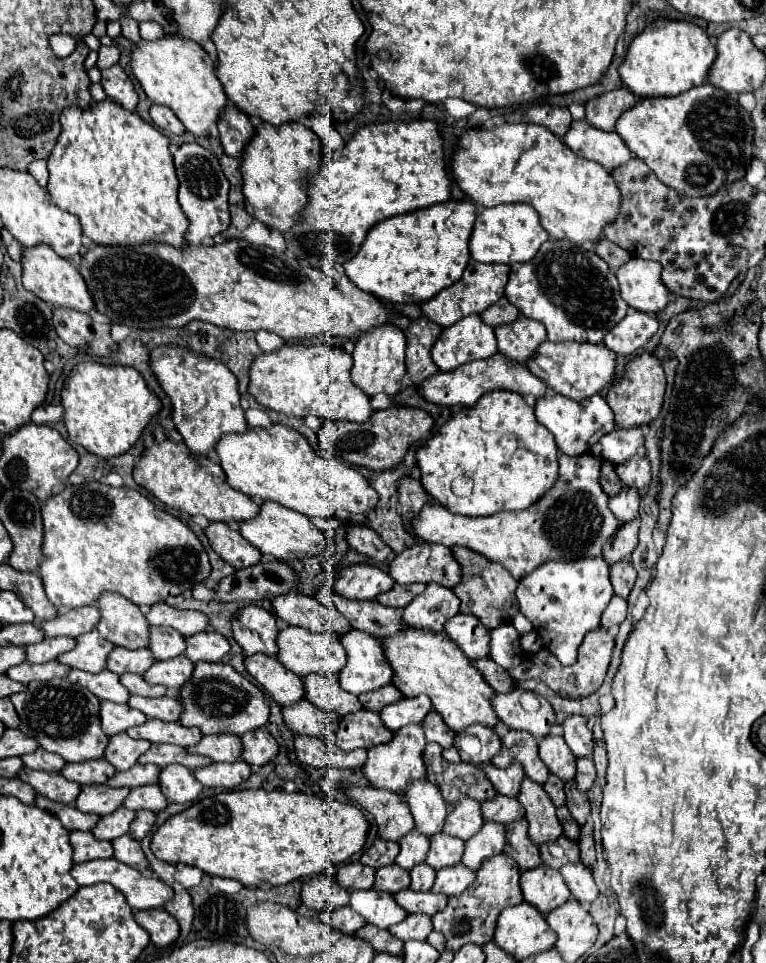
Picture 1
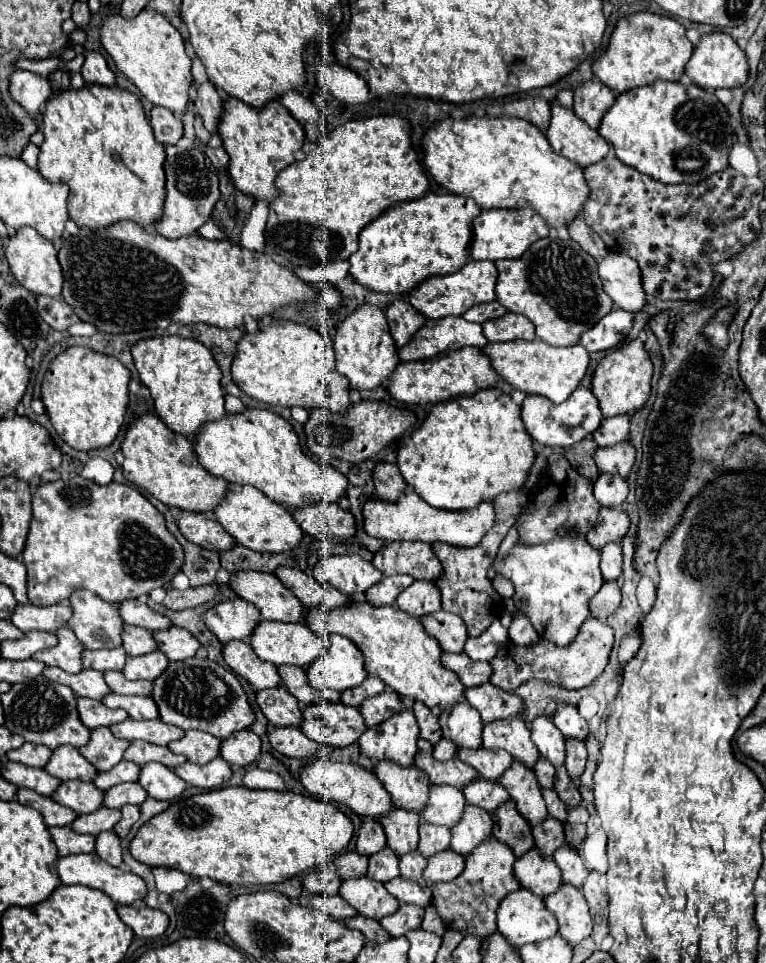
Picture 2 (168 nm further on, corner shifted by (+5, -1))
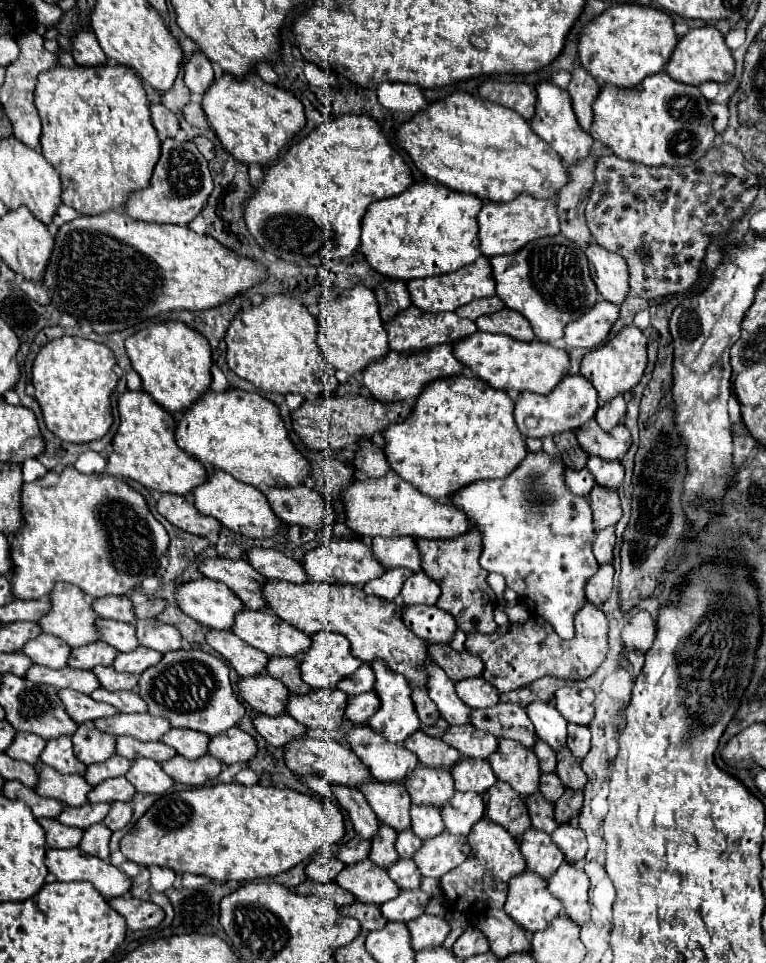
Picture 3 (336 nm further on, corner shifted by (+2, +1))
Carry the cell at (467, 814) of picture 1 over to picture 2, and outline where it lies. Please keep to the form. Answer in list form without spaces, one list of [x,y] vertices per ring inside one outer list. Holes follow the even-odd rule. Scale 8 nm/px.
[[[431,785],[429,799],[419,815],[427,823],[453,827],[463,815],[463,807],[465,807],[465,797],[461,789],[453,785]]]

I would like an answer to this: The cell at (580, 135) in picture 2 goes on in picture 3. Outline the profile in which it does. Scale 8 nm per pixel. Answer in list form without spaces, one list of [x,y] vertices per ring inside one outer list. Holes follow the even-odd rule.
[[[542,81],[536,87],[536,91],[538,91],[536,115],[532,117],[532,125],[530,125],[534,129],[534,133],[540,135],[546,143],[550,143],[550,147],[562,157],[562,163],[566,163],[566,167],[580,159],[586,159],[586,155],[590,155],[590,151],[594,147],[594,139],[590,139],[588,131],[578,127],[578,119],[574,115],[568,91],[556,87],[550,81]]]

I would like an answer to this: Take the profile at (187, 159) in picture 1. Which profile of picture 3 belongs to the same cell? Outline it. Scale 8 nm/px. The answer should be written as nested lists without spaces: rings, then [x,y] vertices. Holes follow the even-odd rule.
[[[166,139],[162,143],[162,155],[154,167],[150,189],[132,193],[132,197],[126,203],[126,213],[132,219],[140,219],[148,223],[188,225],[196,215],[200,215],[212,191],[214,191],[214,183],[208,169],[208,161],[198,151],[198,147],[192,141]]]

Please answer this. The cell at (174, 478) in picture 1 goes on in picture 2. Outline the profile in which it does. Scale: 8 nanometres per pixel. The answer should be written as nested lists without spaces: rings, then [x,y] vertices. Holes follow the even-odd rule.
[[[153,411],[135,417],[127,425],[121,453],[125,457],[121,465],[123,477],[129,483],[149,491],[155,499],[169,507],[209,513],[227,493],[227,481],[203,471],[203,467],[195,461],[191,441],[171,431]]]

